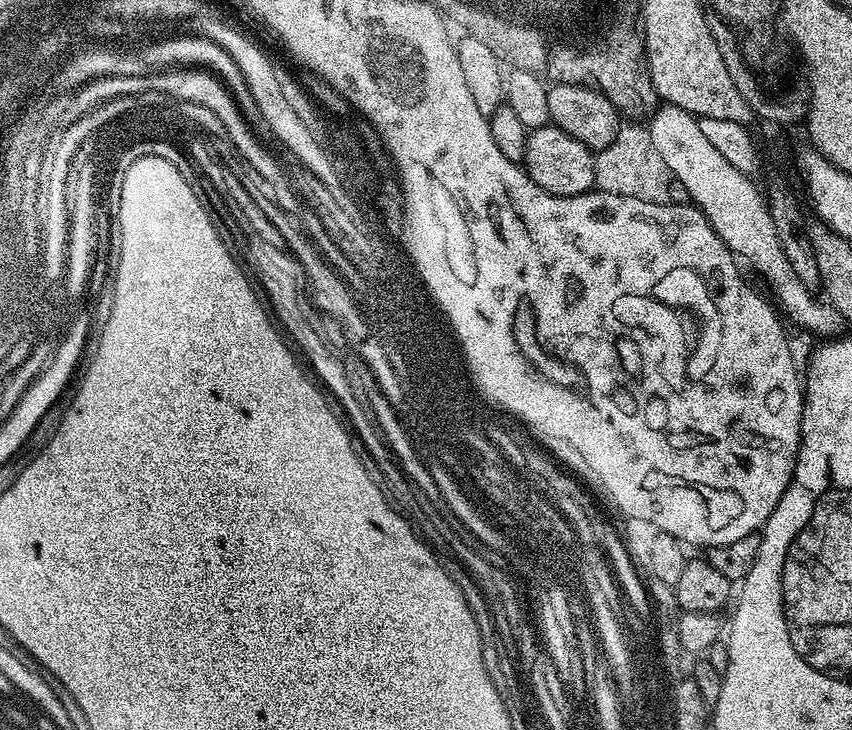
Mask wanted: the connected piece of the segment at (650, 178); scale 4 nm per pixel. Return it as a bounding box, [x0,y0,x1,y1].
[595,120,675,203]

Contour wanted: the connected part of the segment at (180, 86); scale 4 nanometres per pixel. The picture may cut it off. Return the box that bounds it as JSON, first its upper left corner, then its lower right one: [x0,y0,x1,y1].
[131,68,288,196]

